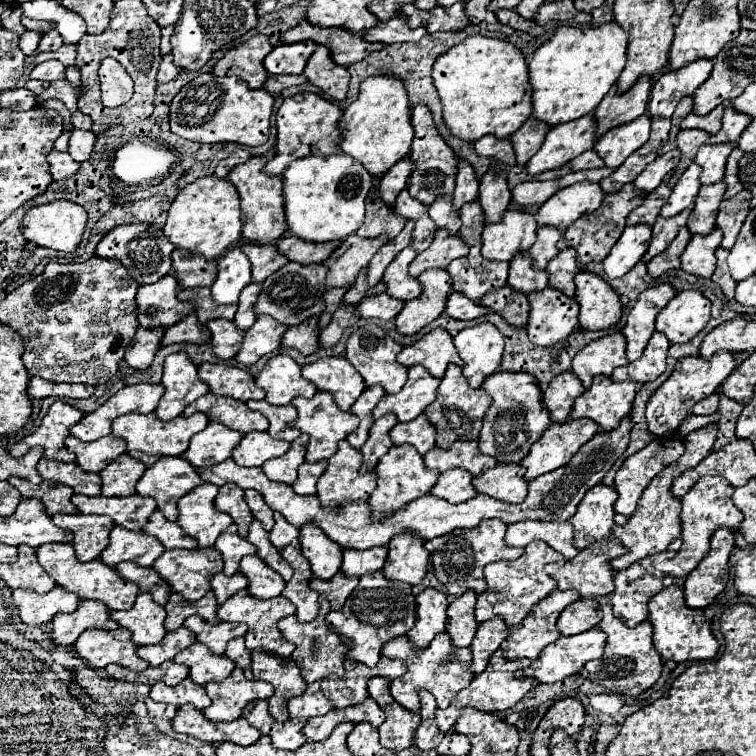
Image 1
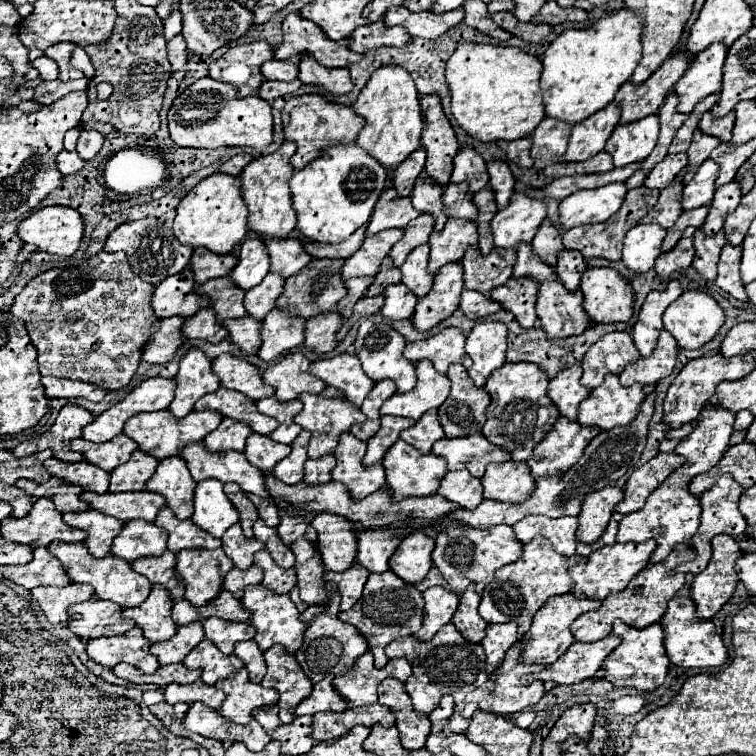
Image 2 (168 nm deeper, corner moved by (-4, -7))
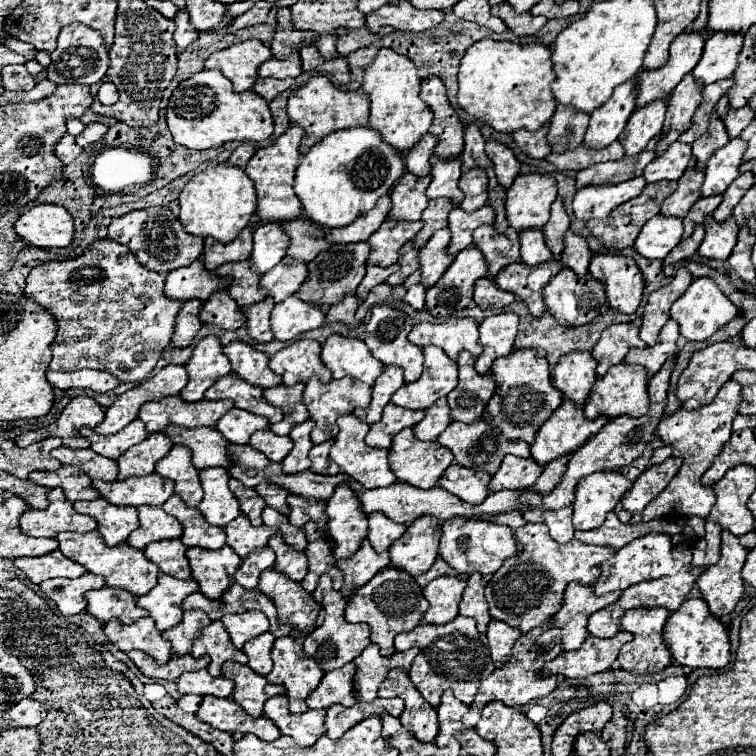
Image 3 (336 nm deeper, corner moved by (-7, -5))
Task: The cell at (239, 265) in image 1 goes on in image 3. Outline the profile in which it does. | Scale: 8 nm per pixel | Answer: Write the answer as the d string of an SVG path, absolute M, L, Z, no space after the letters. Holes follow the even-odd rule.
M266 223L254 231L254 249L250 255L250 269L258 275L270 271L284 255L288 237L282 233L280 223Z

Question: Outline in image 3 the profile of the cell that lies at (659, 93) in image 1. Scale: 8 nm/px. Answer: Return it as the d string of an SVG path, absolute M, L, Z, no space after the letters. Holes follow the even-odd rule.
M714 33L712 37L708 37L702 59L692 71L700 87L732 77L738 63L736 55L740 53L742 39L742 33Z

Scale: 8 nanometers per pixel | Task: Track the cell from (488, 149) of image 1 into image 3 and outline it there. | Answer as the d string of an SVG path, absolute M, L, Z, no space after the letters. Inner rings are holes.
M542 127L538 131L516 131L512 137L516 141L516 145L522 149L522 153L526 153L532 159L544 159L550 153L550 147L546 143L546 133L548 127Z

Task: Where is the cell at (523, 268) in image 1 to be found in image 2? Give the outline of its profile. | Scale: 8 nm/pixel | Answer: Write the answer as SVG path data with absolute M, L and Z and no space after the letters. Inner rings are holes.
M519 243L517 245L517 263L513 269L515 277L533 277L539 283L547 281L547 279L555 279L555 267L549 267L547 263L543 263L535 253L533 247L529 243Z

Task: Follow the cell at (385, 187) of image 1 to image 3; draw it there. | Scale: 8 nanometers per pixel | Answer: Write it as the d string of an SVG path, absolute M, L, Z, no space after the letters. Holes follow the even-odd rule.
M426 133L408 153L406 153L406 171L410 171L416 177L426 177L430 173L430 157L432 149L436 147L436 137Z

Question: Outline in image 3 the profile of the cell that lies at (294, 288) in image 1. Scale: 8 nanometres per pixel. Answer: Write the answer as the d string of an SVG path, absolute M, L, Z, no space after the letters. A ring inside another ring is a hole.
M366 241L348 243L348 245L330 245L314 261L308 263L308 277L302 283L298 297L316 307L330 307L330 305L342 301L342 297L346 297L346 293L354 293L356 287L360 285L360 281L366 273L368 253L370 253L370 247Z

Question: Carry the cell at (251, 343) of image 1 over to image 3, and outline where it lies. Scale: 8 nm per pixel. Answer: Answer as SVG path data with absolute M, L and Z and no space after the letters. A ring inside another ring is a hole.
M292 295L282 303L274 305L270 325L276 341L292 341L300 333L306 333L310 329L324 325L324 311Z

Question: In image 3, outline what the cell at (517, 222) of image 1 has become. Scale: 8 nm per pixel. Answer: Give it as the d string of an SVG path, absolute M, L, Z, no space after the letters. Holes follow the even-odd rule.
M518 175L508 189L506 219L512 229L542 229L550 217L550 205L556 199L556 181L548 175Z

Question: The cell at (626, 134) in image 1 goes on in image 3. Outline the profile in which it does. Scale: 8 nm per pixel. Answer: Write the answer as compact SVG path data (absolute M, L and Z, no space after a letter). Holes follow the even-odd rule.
M652 101L650 105L636 109L630 115L624 131L618 137L618 141L622 143L624 153L628 157L642 153L642 149L648 145L648 141L662 131L664 113L666 113L666 103L664 101Z

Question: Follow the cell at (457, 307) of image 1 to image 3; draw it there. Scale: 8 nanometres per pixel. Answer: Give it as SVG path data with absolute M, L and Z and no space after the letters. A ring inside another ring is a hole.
M482 277L474 285L474 301L484 311L496 311L510 305L514 301L514 295L508 291L500 291L494 281L486 281Z

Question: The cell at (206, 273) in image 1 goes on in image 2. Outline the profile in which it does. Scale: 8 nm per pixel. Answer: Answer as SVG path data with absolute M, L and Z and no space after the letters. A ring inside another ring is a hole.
M203 247L193 249L193 257L191 257L191 269L197 283L205 283L215 277L225 277L237 263L239 263L237 253L215 255L213 251L207 251Z

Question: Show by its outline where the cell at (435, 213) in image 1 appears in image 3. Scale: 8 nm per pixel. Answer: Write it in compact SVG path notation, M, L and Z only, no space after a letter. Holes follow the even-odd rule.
M470 169L468 173L464 173L460 177L460 189L464 193L464 201L460 203L460 207L466 213L472 213L484 207L488 201L486 187L488 187L488 177L482 169Z

